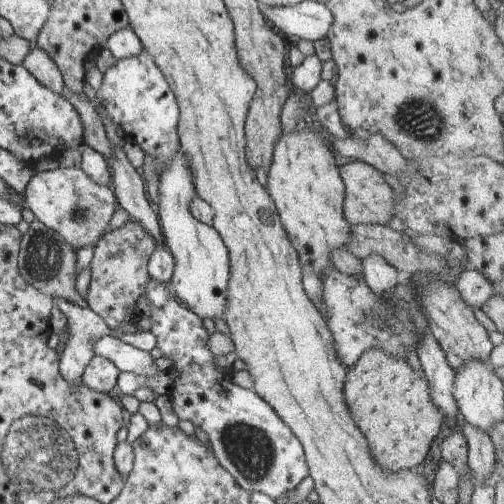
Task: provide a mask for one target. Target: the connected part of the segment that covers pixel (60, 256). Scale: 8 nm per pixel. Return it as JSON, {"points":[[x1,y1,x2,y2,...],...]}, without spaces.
{"points":[[34,219,28,231,21,238,21,247,17,256,17,265,22,278,34,288,50,295,52,298,61,298,71,303,88,308,86,299,78,302,76,289,76,251,58,232,48,228,42,221]]}

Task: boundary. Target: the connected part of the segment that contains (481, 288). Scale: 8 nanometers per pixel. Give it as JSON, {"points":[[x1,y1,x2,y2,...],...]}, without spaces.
{"points":[[466,268,459,274,454,285,474,310,481,306,494,294,493,284,478,269]]}

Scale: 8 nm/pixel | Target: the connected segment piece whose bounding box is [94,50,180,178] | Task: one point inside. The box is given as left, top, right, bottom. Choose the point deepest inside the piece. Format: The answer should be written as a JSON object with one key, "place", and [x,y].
{"place":[134,94]}

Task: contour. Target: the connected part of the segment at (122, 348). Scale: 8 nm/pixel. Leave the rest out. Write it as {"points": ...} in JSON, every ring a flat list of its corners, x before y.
{"points":[[104,335,95,342,94,348,96,354,105,356,113,362,120,372,143,377,153,377,160,372,148,351,124,343,116,336]]}

